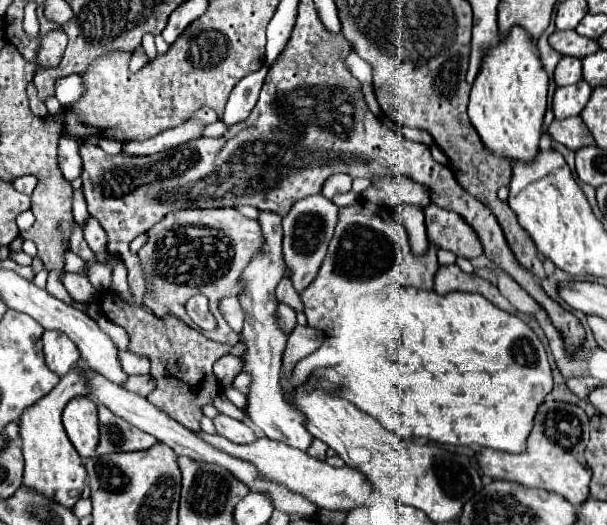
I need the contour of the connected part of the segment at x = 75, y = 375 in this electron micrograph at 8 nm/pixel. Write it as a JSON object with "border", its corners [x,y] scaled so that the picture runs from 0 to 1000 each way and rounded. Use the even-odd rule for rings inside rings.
{"border":[[[117,703],[110,714],[100,718],[100,726],[84,741],[81,752],[64,760],[64,768],[44,775],[38,783],[31,817],[35,817],[35,859],[41,870],[41,905],[38,905],[38,924],[48,931],[58,931],[77,950],[87,950],[91,958],[120,970],[120,962],[133,950],[137,928],[140,928],[140,886],[124,867],[124,855],[117,851],[117,840],[110,836],[104,810],[100,810],[100,787],[107,771],[124,760],[124,756],[147,756],[150,733],[143,730],[143,718],[133,714],[133,707]]]}

